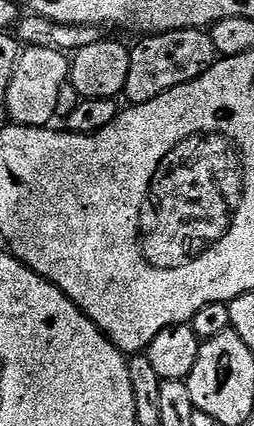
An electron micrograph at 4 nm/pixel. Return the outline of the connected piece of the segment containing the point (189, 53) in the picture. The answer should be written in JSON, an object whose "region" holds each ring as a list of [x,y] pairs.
{"region":[[[195,27],[150,35],[139,41],[141,43],[137,47],[131,48],[130,77],[126,77],[123,93],[123,98],[132,105],[154,101],[154,97],[202,77],[202,73],[213,67],[218,58],[211,34]]]}

